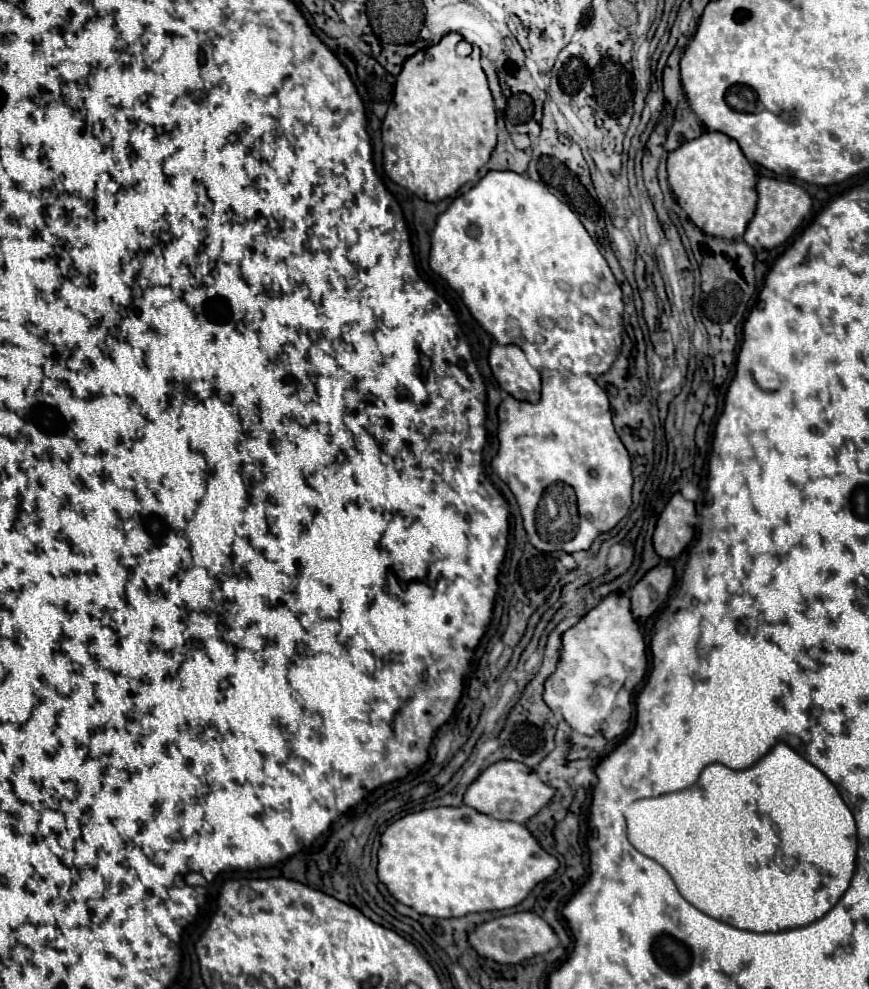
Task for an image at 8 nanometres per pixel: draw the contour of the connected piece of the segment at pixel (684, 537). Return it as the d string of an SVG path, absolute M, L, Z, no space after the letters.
M674 494L660 514L652 536L654 550L662 560L676 558L690 544L694 536L694 520L694 504L682 498L682 494Z

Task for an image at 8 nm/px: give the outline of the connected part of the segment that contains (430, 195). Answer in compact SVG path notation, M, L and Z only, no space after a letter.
M450 32L446 34L438 44L426 48L426 50L420 50L416 52L414 56L410 56L404 66L402 66L402 72L398 74L398 80L396 80L396 90L394 90L394 100L388 108L388 114L382 122L382 142L384 142L384 170L386 174L400 186L408 188L410 192L414 192L418 198L422 200L428 200L428 202L438 202L442 198L448 198L448 196L454 196L464 184L468 182L474 182L478 178L478 170L488 162L494 146L496 146L496 108L494 108L494 100L492 100L492 94L490 94L490 88L488 88L488 80L486 80L486 74L480 66L480 48L478 46L472 46L472 52L468 56L460 56L456 52L456 46L458 42L462 42L464 38L456 32Z

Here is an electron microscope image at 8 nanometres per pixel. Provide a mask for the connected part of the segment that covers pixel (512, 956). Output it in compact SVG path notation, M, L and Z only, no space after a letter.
M530 910L514 912L514 914L506 914L506 916L496 916L492 920L480 922L470 930L468 940L480 958L490 958L498 964L520 964L526 958L546 954L546 952L560 946L560 940L554 934L554 930L548 926L548 922Z

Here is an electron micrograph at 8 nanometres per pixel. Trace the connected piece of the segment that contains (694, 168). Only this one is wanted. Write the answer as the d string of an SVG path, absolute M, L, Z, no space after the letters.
M704 132L700 138L684 142L680 148L676 148L668 156L668 184L670 184L678 204L682 206L682 210L702 232L706 232L710 236L726 238L726 240L734 240L734 236L736 238L744 236L746 226L752 220L754 208L756 208L756 204L754 204L756 172L754 172L752 164L744 158L736 140L728 138L722 132Z

